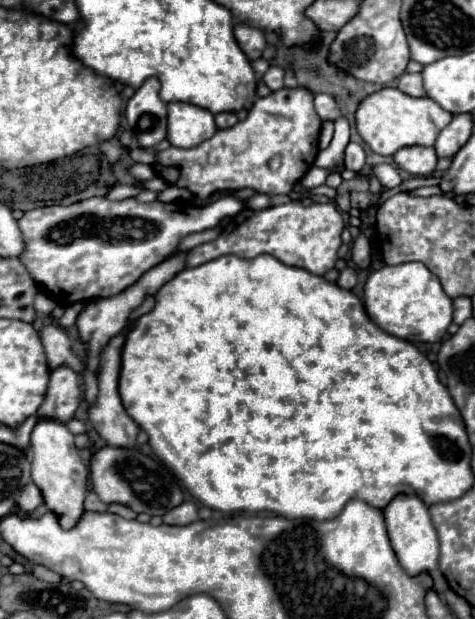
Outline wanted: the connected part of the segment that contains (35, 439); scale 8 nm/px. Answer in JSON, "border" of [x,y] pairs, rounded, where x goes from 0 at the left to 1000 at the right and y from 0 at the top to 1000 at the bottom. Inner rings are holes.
{"border":[[[112,679],[82,682],[65,701],[65,727],[65,772],[91,795],[95,817],[103,821],[103,827],[116,827],[124,834],[128,853],[154,853],[166,843],[166,834],[175,834],[179,827],[179,801],[187,792],[187,759],[166,740],[166,727],[154,717],[154,701],[141,695],[137,685]]]}

